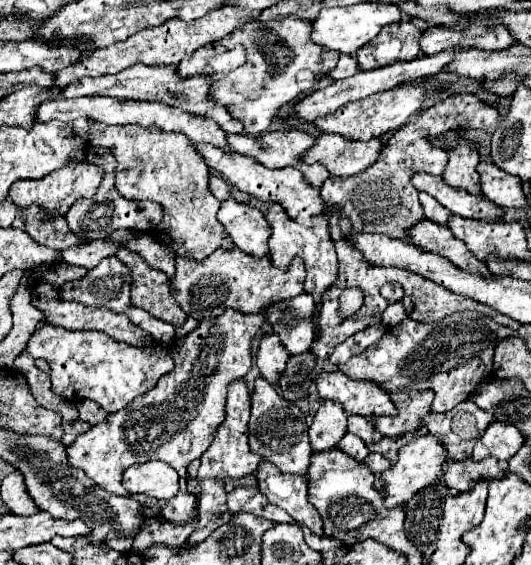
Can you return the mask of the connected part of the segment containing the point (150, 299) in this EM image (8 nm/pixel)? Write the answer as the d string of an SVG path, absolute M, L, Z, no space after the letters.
M119 247L115 257L119 257L131 271L131 303L175 327L183 325L187 315L169 293L167 275L147 265L145 259L129 247Z

